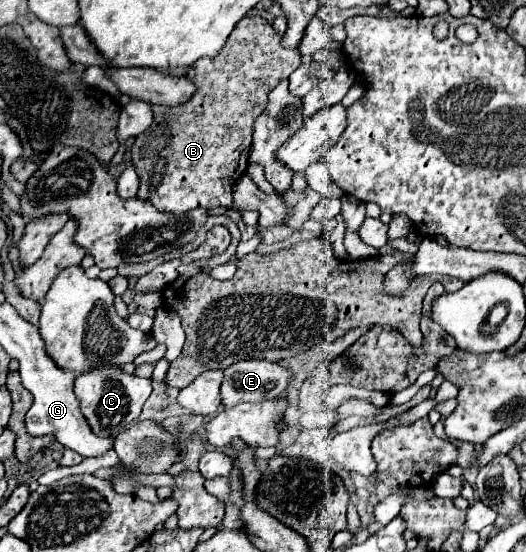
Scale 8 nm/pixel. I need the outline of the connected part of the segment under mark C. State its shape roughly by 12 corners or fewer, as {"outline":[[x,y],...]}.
{"outline":[[117,366],[77,376],[75,396],[97,436],[115,438],[151,394]]}

